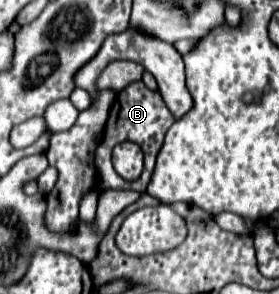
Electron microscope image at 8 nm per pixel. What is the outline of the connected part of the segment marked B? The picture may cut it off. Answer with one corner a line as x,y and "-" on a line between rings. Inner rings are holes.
134,82
126,90
122,90
112,104
108,122
104,126
104,138
102,138
100,146
96,148
96,154
94,154
94,164
96,164
98,176
100,176
100,188
116,188
116,190
118,188
128,188
128,190
144,192
148,182
150,182
150,176
152,176
152,170
154,170
154,164
156,164
156,156
158,156
158,150
162,148
166,130
172,124
174,124
174,116
166,108
162,96
158,92
148,90
144,86
144,82
-
126,140
136,142
144,152
144,172
142,172
142,178
138,182
126,182
116,172
112,172
112,160
110,160
112,146
116,146
118,142
126,142

